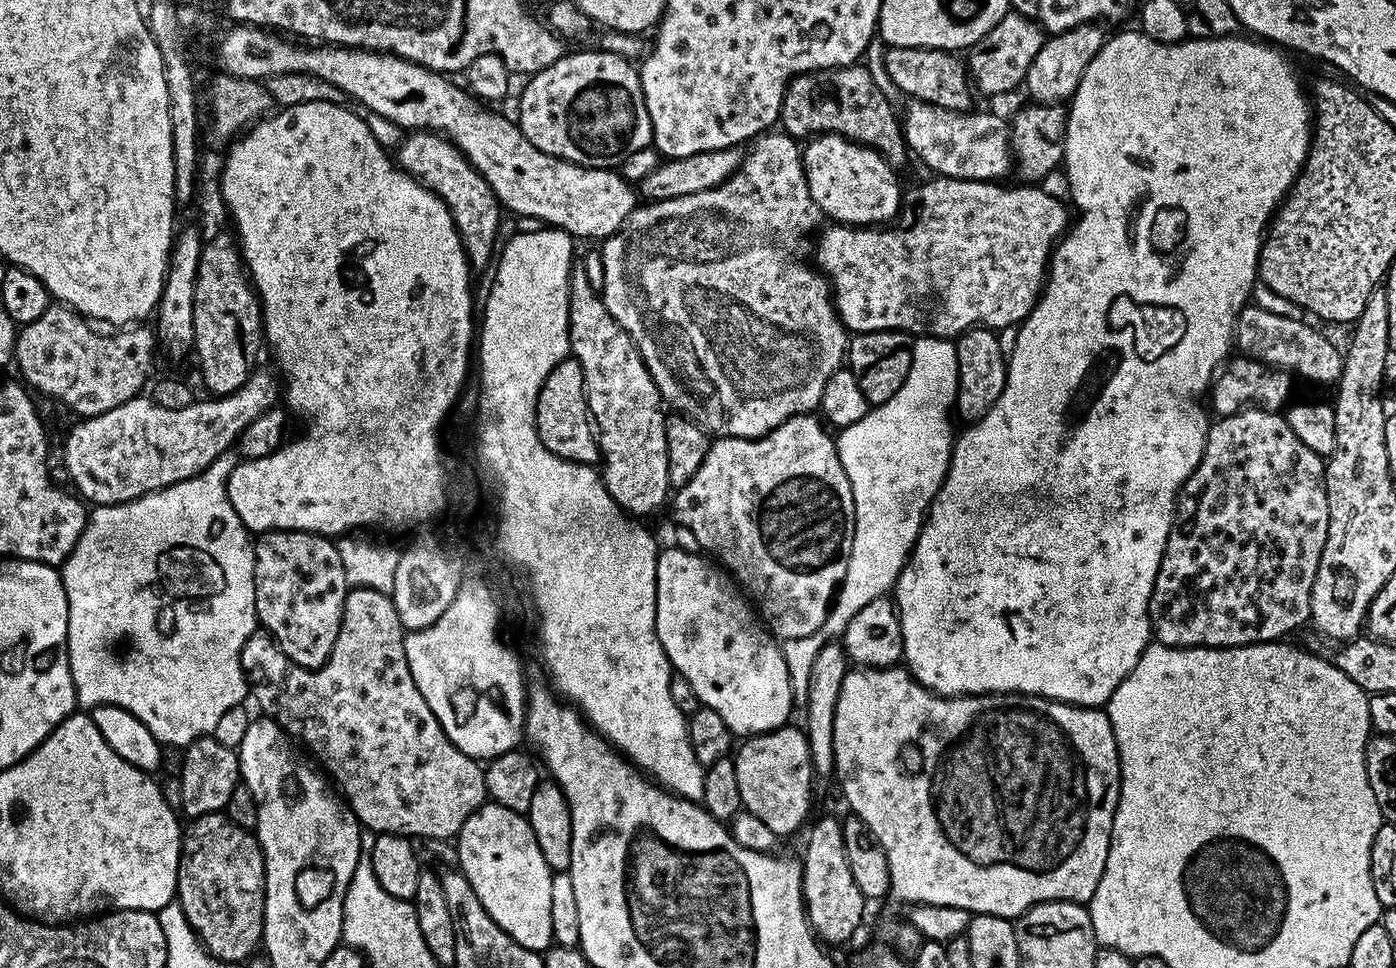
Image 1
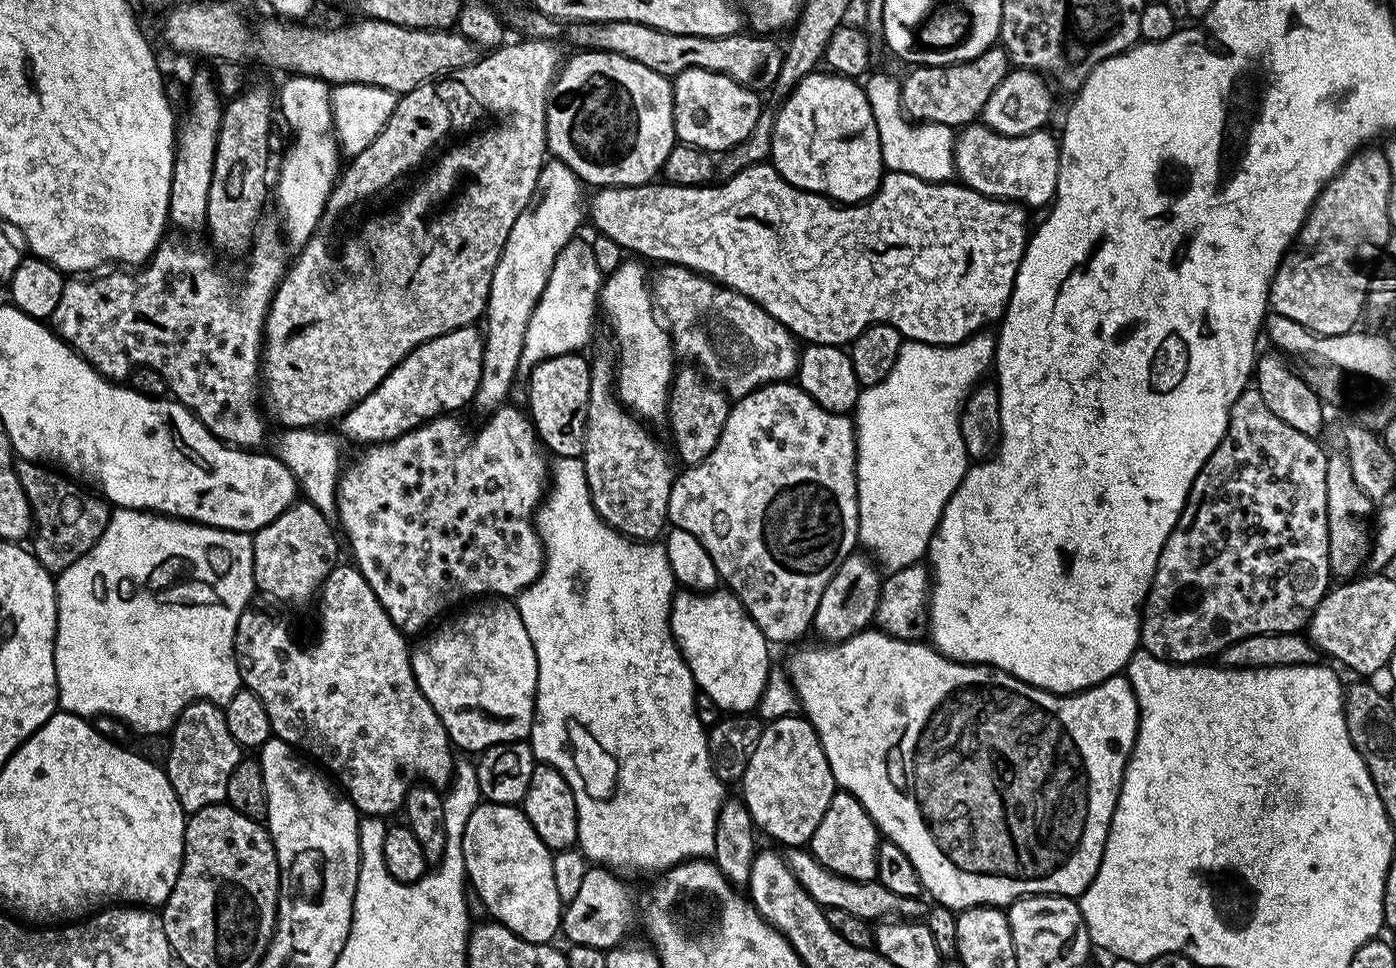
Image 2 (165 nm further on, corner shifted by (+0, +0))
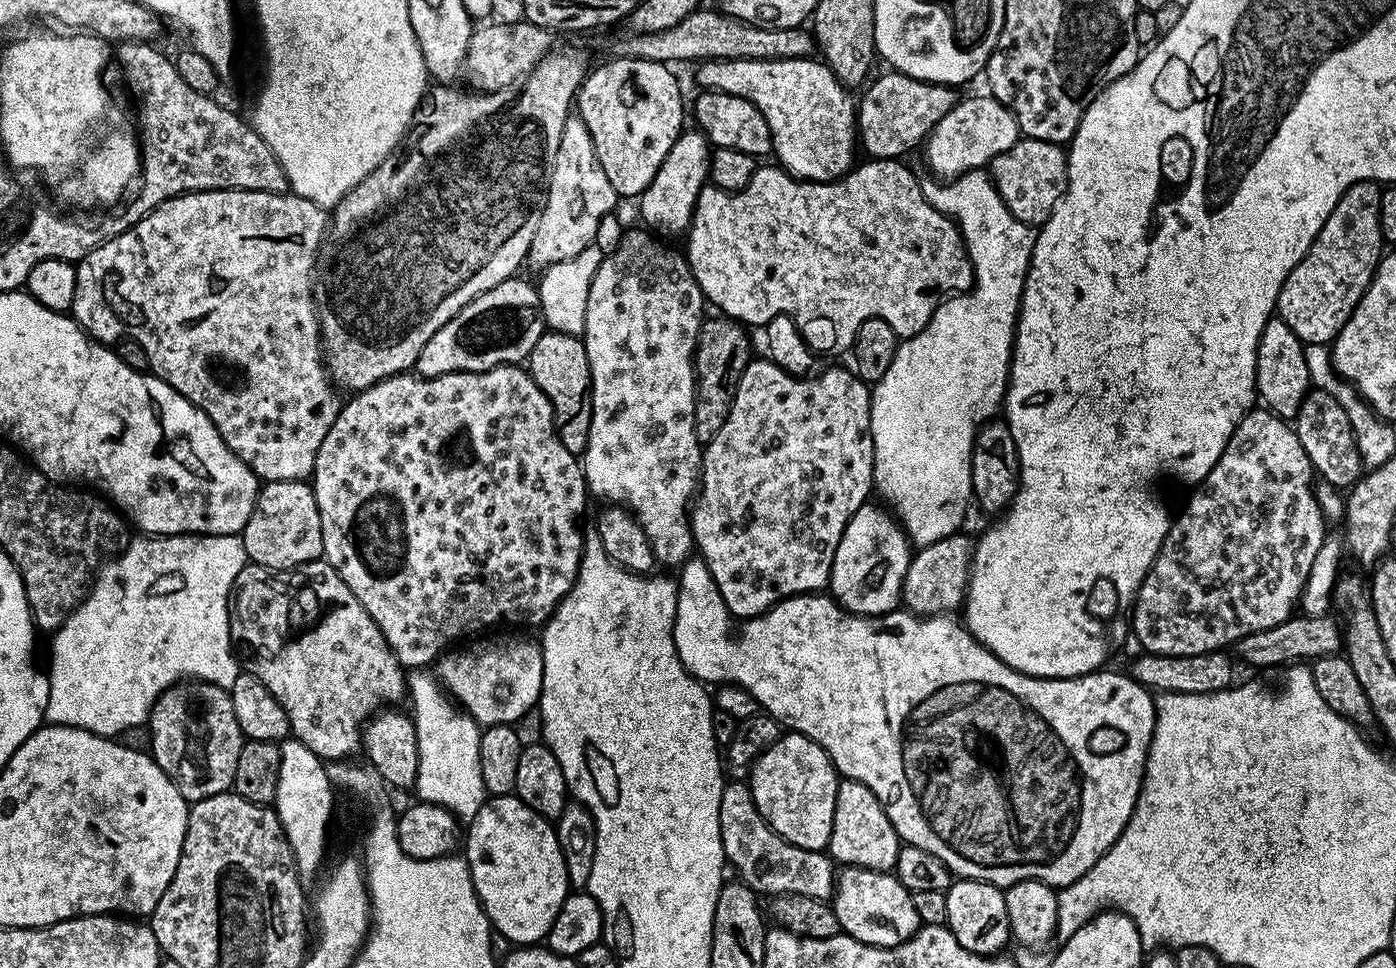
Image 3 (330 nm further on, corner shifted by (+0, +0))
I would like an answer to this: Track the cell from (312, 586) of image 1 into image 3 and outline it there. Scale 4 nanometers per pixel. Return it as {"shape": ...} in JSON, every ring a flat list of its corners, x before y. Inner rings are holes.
{"shape":[[269,480,260,489,254,502,254,510,242,533,244,554,251,563,269,568,271,572,284,574,287,568,300,568,311,560,320,560,322,546,322,518,318,514,318,502,312,493,311,483,303,480]]}

